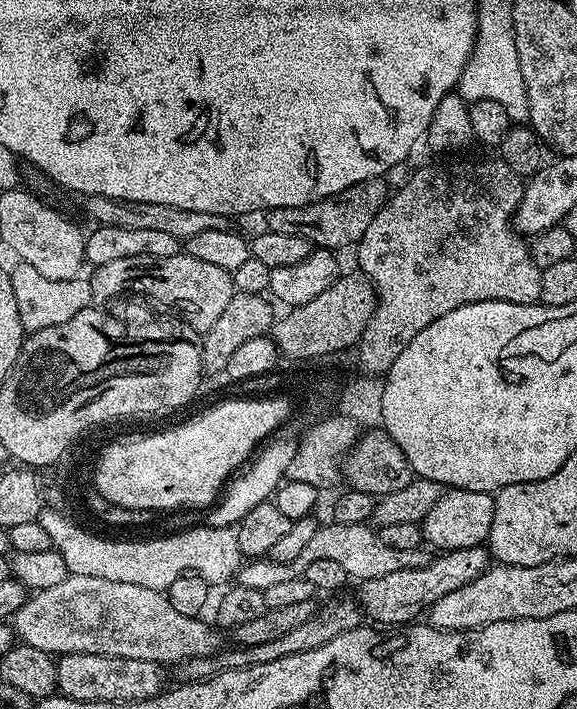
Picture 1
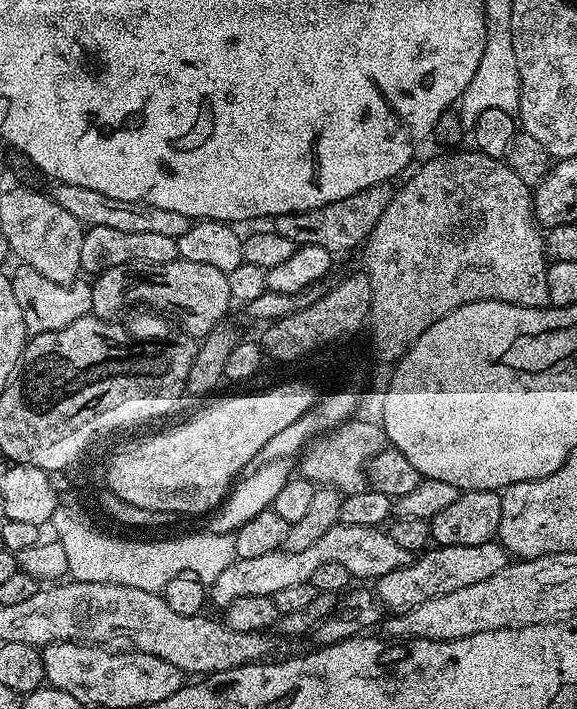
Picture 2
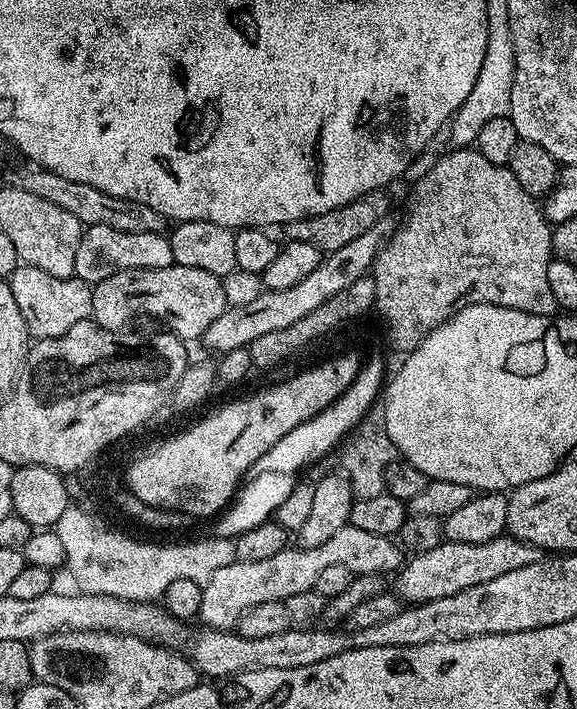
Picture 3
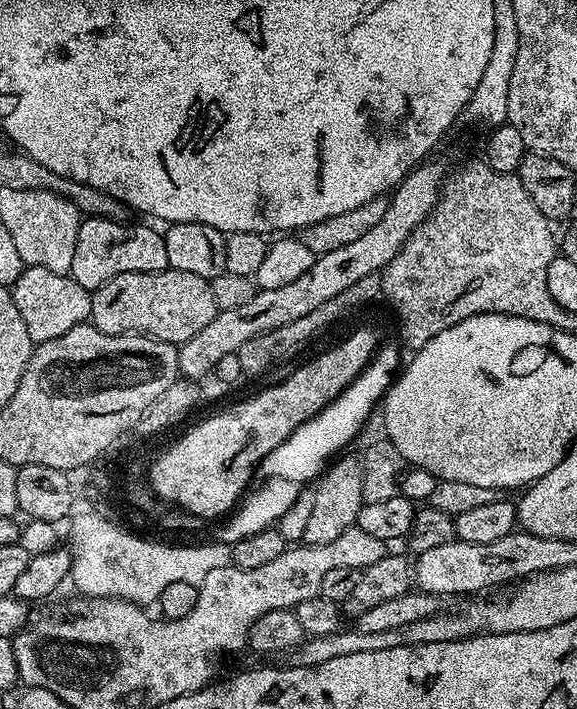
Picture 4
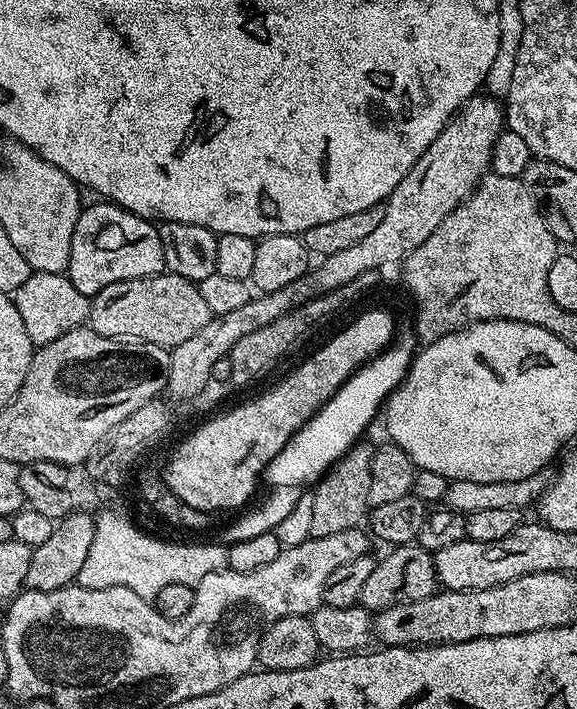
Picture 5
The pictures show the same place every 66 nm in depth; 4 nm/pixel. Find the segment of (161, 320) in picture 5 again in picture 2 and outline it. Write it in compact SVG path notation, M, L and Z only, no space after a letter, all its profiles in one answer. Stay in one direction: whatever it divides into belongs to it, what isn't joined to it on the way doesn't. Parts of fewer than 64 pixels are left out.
M179 258L165 264L110 266L110 270L99 273L91 281L91 285L91 315L99 318L112 316L119 310L120 304L126 301L146 303L154 307L151 309L165 313L173 312L177 316L175 319L179 327L183 328L187 336L193 338L206 337L215 328L221 327L223 320L220 319L227 314L228 304L233 303L226 272L214 266L206 266L199 262L186 262Z

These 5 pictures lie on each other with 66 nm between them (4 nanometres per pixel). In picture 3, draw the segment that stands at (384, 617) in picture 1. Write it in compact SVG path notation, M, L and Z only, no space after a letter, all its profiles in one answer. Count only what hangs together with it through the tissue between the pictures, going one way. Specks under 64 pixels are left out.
M507 534L494 538L490 542L477 544L442 543L434 546L434 550L417 552L412 561L405 563L395 573L395 595L409 605L425 604L438 598L446 598L458 594L458 590L470 590L470 586L478 586L490 582L490 578L499 578L510 570L522 570L522 566L530 566L530 562L538 562L542 558L541 549L521 540L515 540Z

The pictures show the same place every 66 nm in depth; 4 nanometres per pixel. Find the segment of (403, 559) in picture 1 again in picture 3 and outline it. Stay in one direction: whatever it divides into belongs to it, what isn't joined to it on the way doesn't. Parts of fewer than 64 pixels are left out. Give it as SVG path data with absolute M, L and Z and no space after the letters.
M349 526L338 530L338 534L334 534L334 538L329 538L327 542L322 542L322 546L289 546L278 554L273 554L271 558L262 558L262 562L242 562L236 559L230 566L214 570L214 574L203 581L199 619L210 628L232 630L242 614L258 606L258 602L286 601L294 594L313 591L318 582L318 574L322 574L326 566L346 566L356 576L392 574L401 567L400 552L402 553L401 545L393 537L369 534L367 530Z

